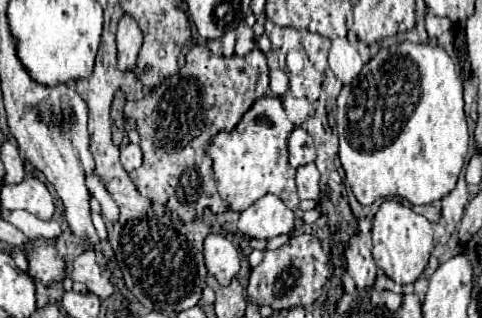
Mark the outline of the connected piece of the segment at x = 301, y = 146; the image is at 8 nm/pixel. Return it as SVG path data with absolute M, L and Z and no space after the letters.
M295 127L289 133L287 149L289 149L291 167L301 167L301 165L315 161L315 145L313 145L311 137L301 127Z

